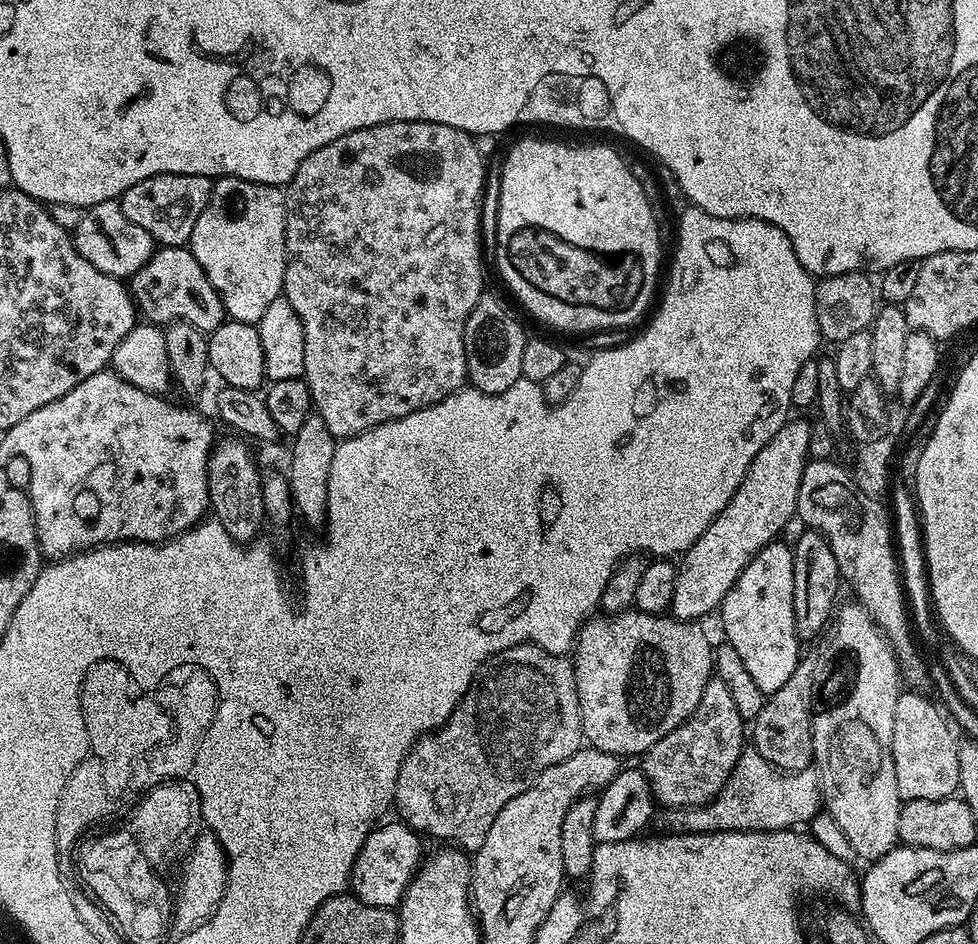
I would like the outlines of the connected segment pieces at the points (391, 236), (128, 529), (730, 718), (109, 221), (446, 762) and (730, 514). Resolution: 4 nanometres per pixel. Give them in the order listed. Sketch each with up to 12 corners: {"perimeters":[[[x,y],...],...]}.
{"perimeters":[[[366,126],[284,192],[337,438],[465,387],[484,160]],[[105,370],[7,429],[41,553],[205,519],[212,424]],[[720,679],[643,753],[657,805],[716,799],[746,747]],[[107,200],[85,211],[76,249],[102,274],[130,278],[154,241]],[[496,652],[400,764],[394,812],[475,854],[582,747],[576,669]],[[809,421],[783,424],[683,553],[670,609],[700,622],[793,519]]]}

